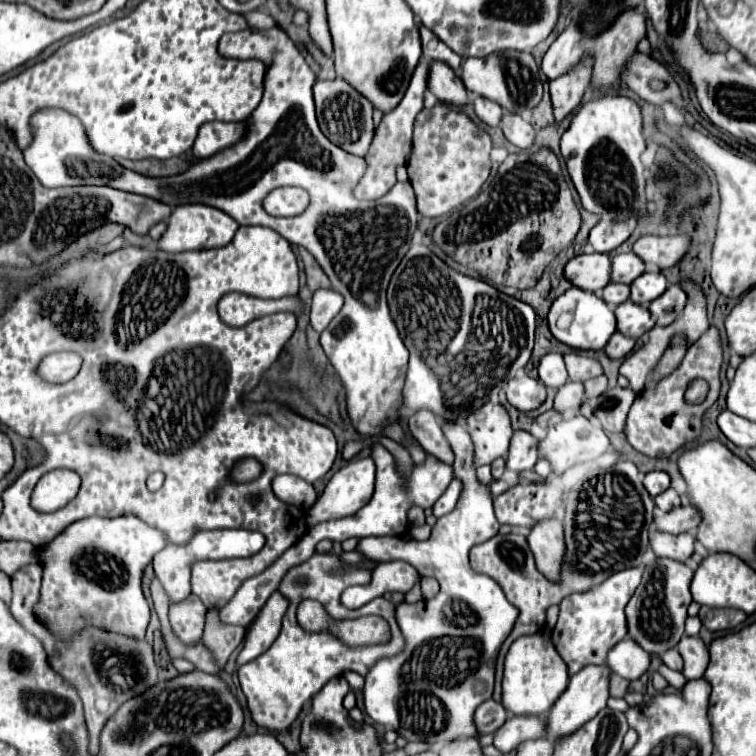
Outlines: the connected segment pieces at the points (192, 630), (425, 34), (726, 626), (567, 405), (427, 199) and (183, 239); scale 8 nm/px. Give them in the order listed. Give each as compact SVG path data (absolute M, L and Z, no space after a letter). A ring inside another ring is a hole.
M190 594L186 602L176 602L170 606L170 624L184 644L196 644L202 638L204 614L206 608L194 594Z
M420 27L420 37L422 42L423 50L426 48L426 53L429 54L424 57L423 52L420 57L420 62L430 63L433 60L440 60L448 64L457 75L460 75L460 67L462 62L462 57L454 53L448 46L446 46L441 40L437 39L434 33L424 27ZM428 40L428 45L427 45Z
M702 606L700 608L700 620L702 624L712 630L732 630L736 626L740 626L746 620L746 614L742 610L734 610L734 608L710 608L710 606Z
M568 382L556 392L554 398L554 410L566 412L566 410L578 410L584 402L584 386L580 382Z
M442 102L424 108L416 118L414 144L416 148L412 146L410 158L412 164L408 162L406 168L422 216L444 216L456 206L462 206L480 192L482 184L490 176L492 140L462 110L450 108Z
M204 204L178 206L168 218L168 228L162 234L162 238L158 240L158 250L164 250L164 252L188 252L188 250L220 248L220 246L226 246L234 238L238 228L240 228L240 224L232 216L228 216L226 212L222 212L218 208L204 206Z

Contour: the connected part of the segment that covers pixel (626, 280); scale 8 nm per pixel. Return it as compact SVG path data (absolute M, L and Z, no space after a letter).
M618 254L612 258L612 270L610 270L610 280L612 282L622 282L622 284L632 284L640 274L644 274L646 266L636 254Z

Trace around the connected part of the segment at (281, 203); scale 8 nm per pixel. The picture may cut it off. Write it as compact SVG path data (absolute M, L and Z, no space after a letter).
M278 188L266 198L266 210L272 216L298 216L308 204L310 196L302 188Z

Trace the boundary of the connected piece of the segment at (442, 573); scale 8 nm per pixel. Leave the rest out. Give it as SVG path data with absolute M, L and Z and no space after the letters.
M444 420L442 432L456 454L456 460L452 464L454 476L464 482L464 492L462 492L462 498L460 498L456 510L452 514L438 518L434 528L430 528L428 524L412 528L410 530L410 534L414 538L412 542L406 542L406 540L394 538L394 536L384 536L384 538L368 536L368 538L360 538L356 544L356 552L364 554L364 558L372 558L378 562L404 560L404 562L412 564L420 576L432 576L440 584L440 592L434 598L420 600L416 604L402 602L396 606L396 620L398 620L398 626L402 628L402 634L406 638L406 648L392 658L380 660L368 672L366 684L364 684L364 710L374 722L378 722L382 726L392 726L408 742L426 740L432 744L434 750L438 750L438 746L444 746L446 742L450 742L454 738L476 736L476 726L474 726L474 718L472 718L474 710L478 708L478 704L482 704L484 700L488 700L492 696L496 656L498 656L502 642L508 638L508 634L512 632L512 626L518 618L516 606L512 606L506 600L502 588L492 578L488 578L484 574L474 574L474 570L470 568L470 562L468 562L470 548L496 536L500 524L498 524L494 510L492 510L492 498L490 498L488 486L482 486L476 480L476 468L472 466L474 444L464 428L464 422L446 422Z

